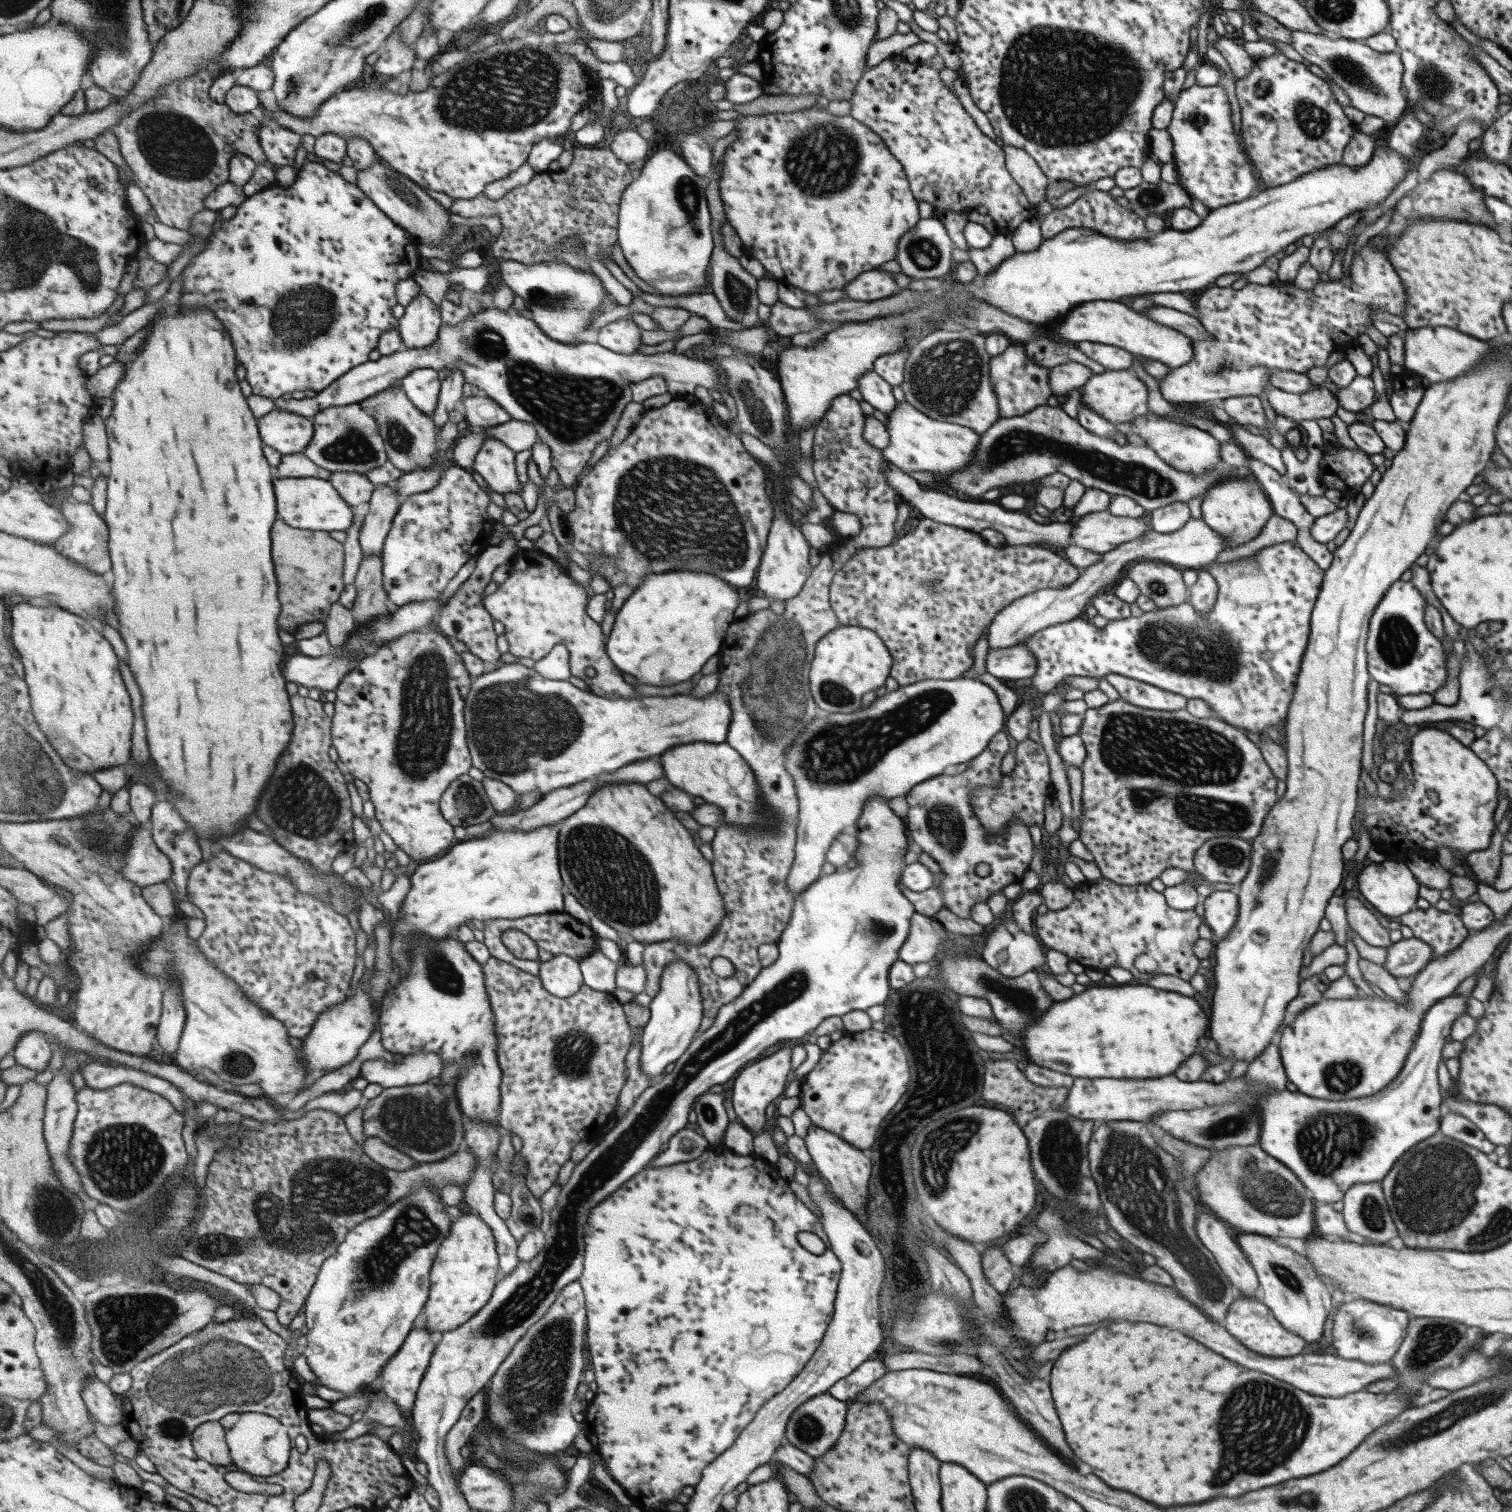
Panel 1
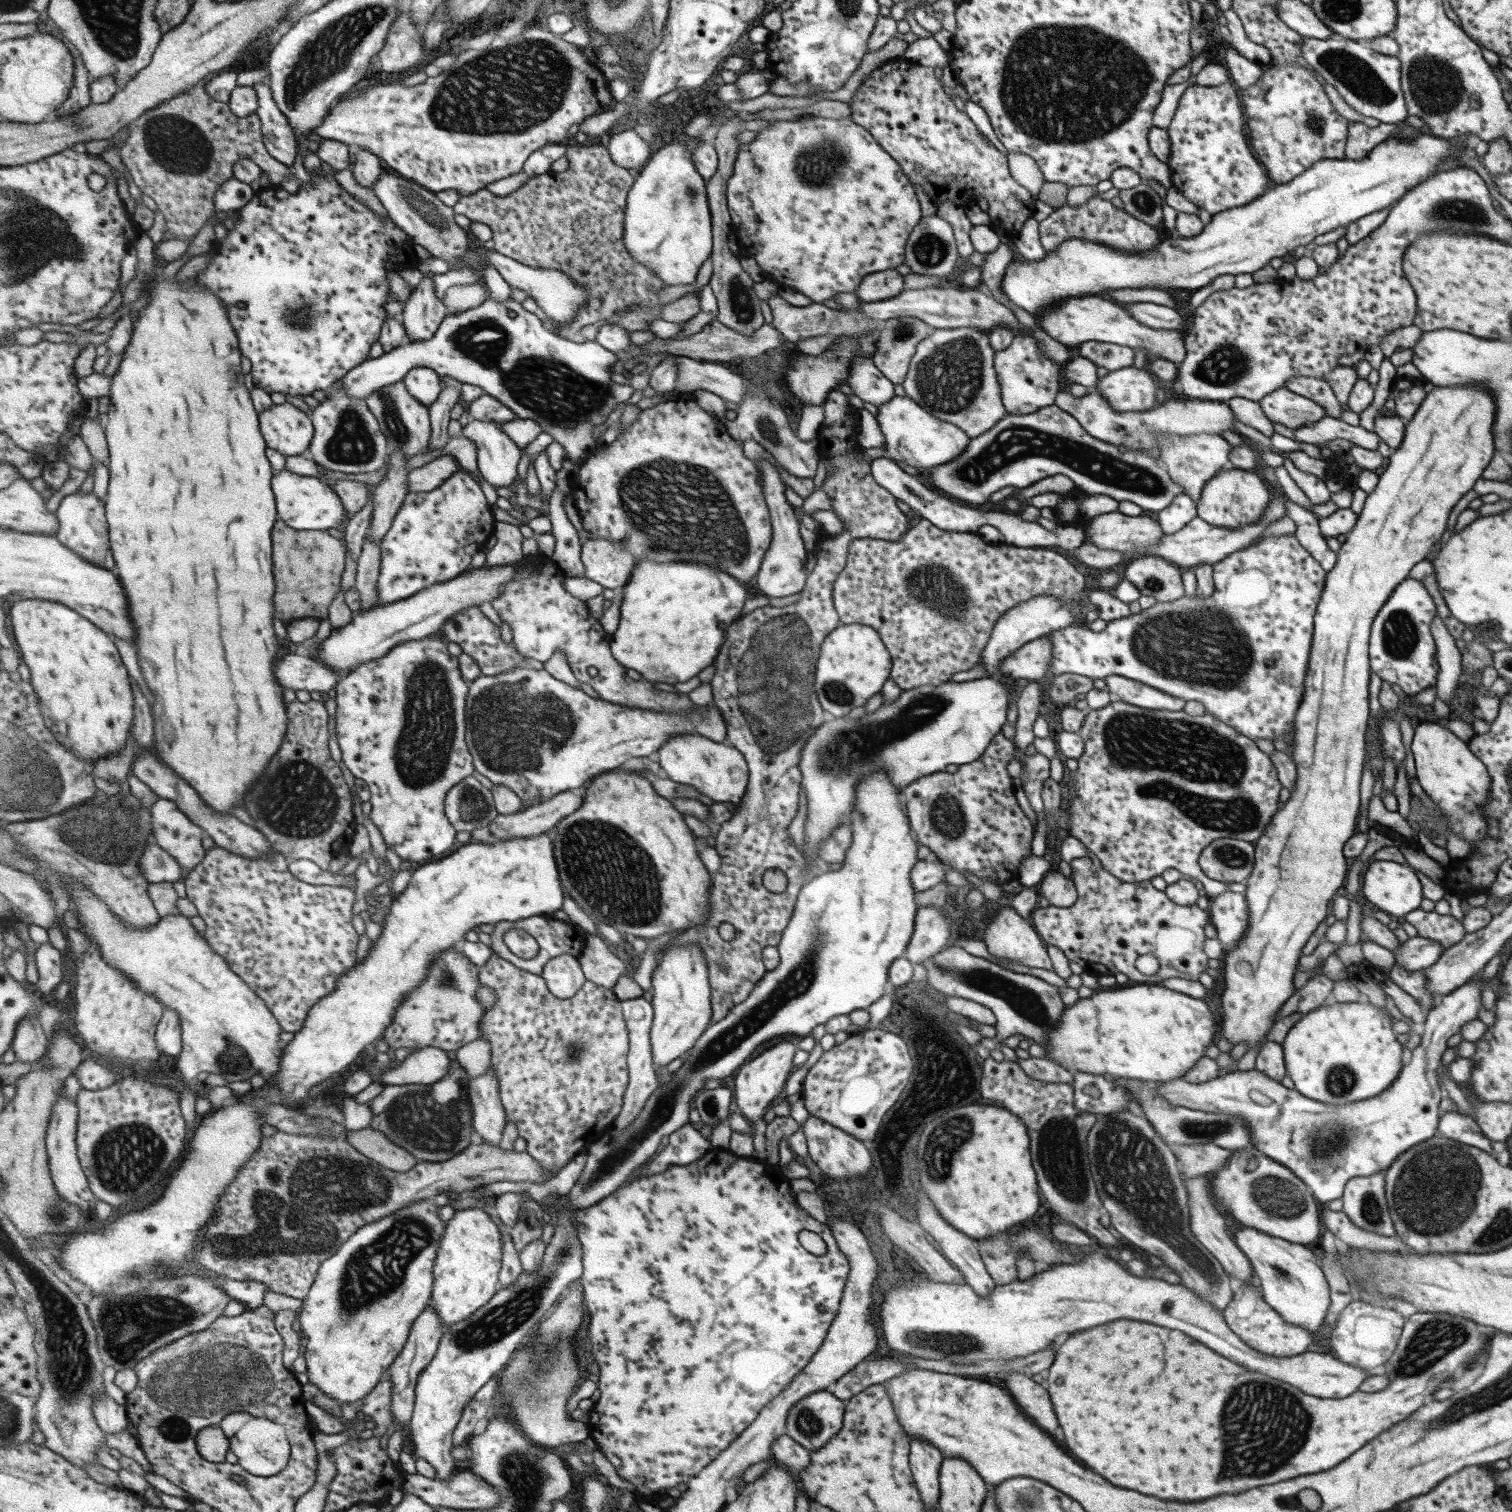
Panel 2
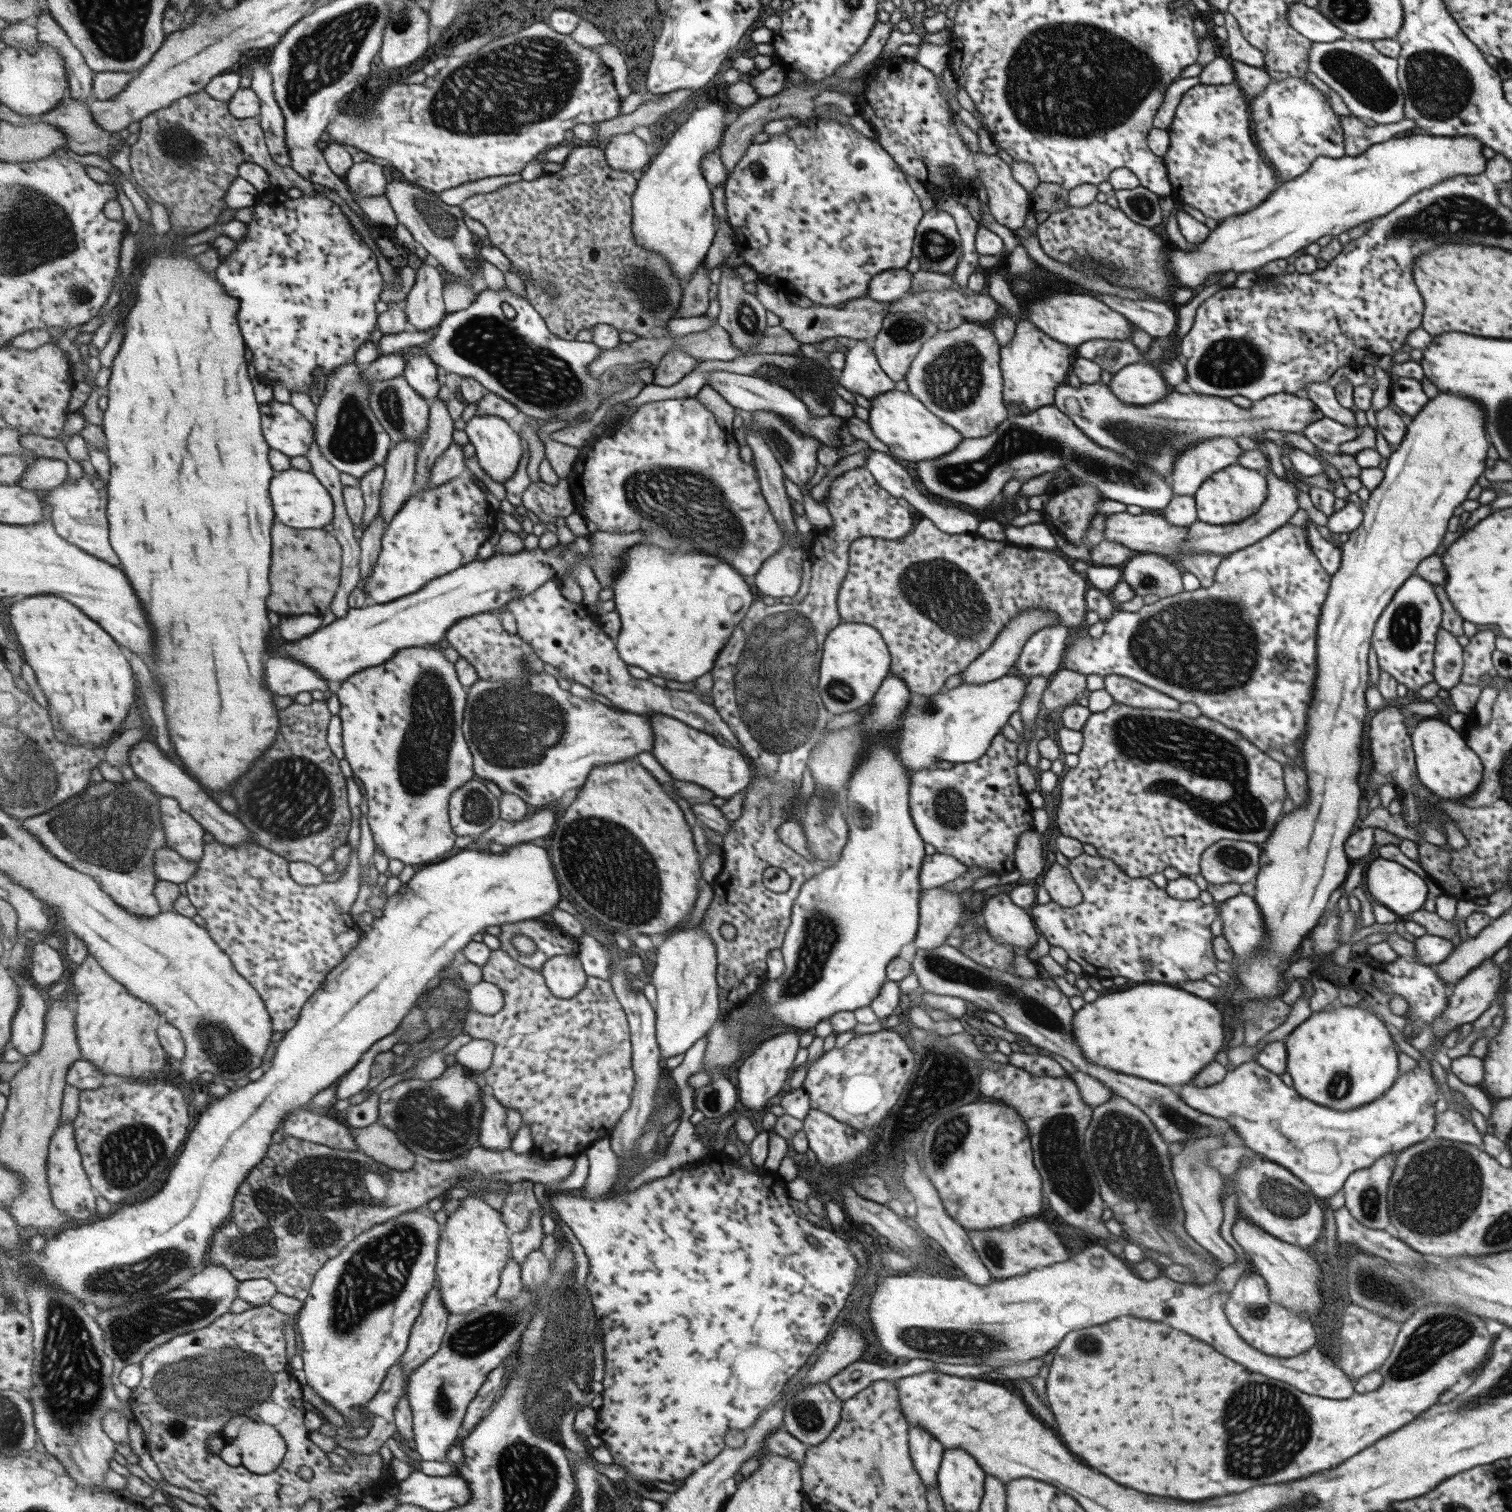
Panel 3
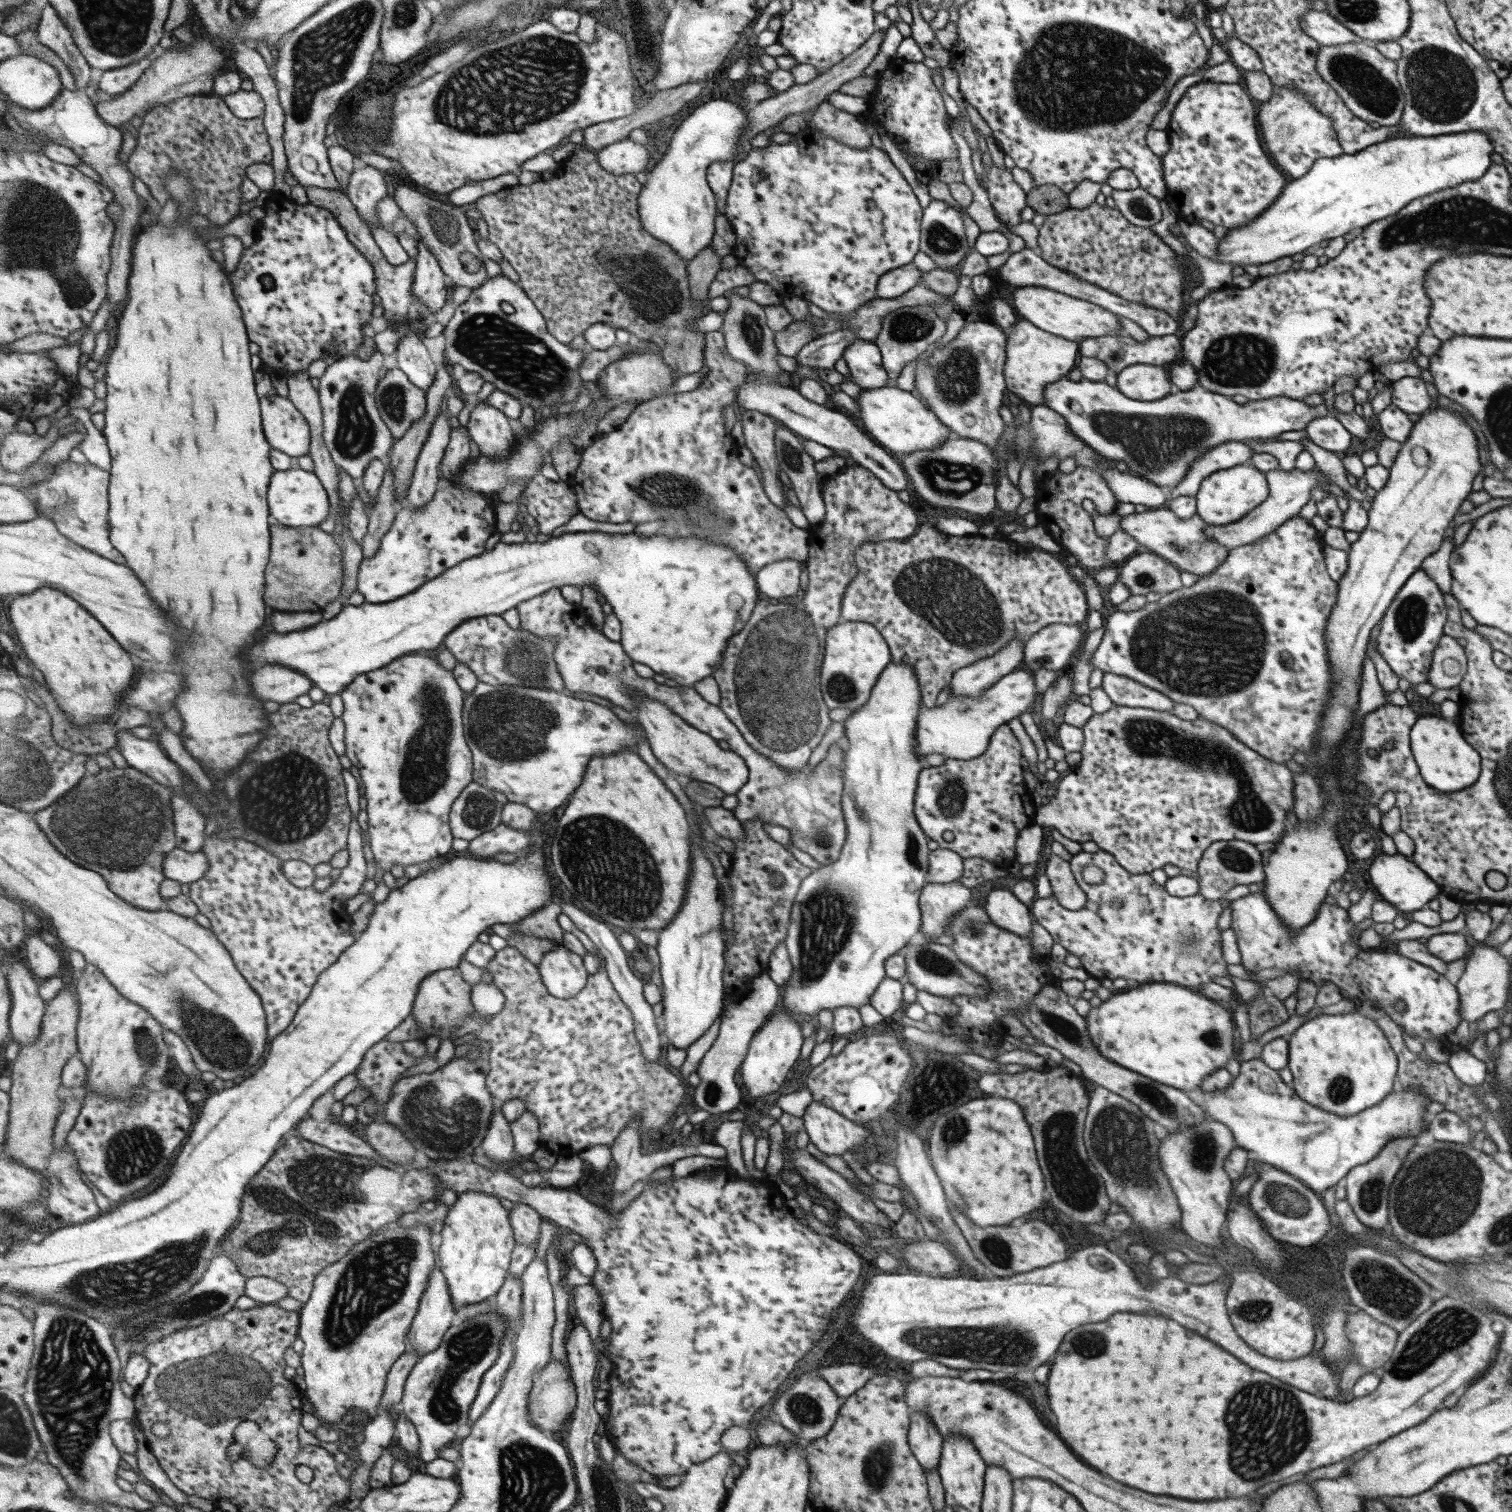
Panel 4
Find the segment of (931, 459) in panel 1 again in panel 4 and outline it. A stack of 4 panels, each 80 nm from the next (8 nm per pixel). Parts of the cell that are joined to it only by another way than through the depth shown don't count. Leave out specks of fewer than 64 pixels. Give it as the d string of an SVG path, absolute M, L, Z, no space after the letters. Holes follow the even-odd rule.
M894 384L887 387L859 389L856 398L856 420L867 435L880 447L896 454L934 449L953 433L918 399L914 392L901 390Z

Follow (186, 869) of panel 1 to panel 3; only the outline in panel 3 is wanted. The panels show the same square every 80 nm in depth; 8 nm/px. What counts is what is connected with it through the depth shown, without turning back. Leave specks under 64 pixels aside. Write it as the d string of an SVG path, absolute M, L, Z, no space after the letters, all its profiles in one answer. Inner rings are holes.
M161 798L161 806L168 846L185 858L200 862L206 844L203 840L206 828L192 814L185 812L175 798Z

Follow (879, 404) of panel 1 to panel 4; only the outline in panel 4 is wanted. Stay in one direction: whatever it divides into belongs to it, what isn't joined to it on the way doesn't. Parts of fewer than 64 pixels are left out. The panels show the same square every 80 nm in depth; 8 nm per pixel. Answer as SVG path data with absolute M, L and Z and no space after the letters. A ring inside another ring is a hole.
M856 338L844 348L840 356L852 376L854 384L861 389L891 386L891 380L882 367L879 347L872 340Z

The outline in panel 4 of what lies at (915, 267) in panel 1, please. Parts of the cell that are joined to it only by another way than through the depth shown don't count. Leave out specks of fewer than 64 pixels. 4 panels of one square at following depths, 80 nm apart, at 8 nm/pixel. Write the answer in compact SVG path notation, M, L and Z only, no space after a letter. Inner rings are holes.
M931 199L929 204L921 209L918 251L927 254L939 265L939 269L944 266L949 270L956 269L961 260L970 253L964 224L956 208L943 200Z

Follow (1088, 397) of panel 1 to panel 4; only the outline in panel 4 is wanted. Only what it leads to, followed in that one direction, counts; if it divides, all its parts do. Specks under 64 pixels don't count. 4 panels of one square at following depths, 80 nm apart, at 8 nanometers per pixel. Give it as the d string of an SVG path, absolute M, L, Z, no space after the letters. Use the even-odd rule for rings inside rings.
M1143 362L1120 370L1116 374L1115 388L1127 398L1149 402L1169 394L1171 381L1168 372L1161 365Z

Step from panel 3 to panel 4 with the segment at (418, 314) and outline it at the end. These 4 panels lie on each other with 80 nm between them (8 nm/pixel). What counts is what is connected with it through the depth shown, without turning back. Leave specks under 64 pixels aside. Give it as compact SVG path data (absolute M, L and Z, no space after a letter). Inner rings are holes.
M419 240L418 252L414 257L416 273L412 288L413 297L421 299L434 313L439 313L447 300L445 271L425 241Z

